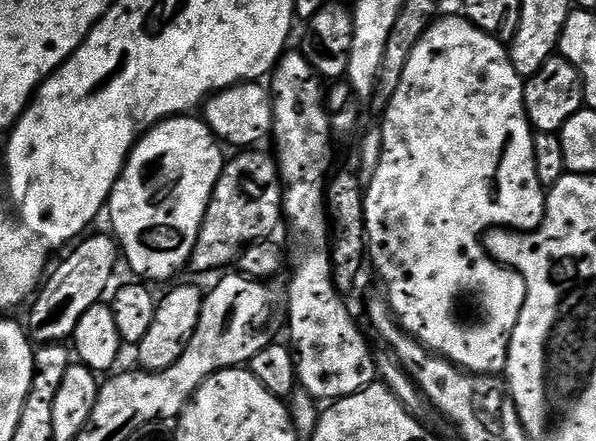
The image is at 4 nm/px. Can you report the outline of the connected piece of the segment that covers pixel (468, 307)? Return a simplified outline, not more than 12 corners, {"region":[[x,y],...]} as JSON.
{"region":[[463,16],[382,112],[366,258],[401,330],[500,376],[536,230],[525,79]]}

